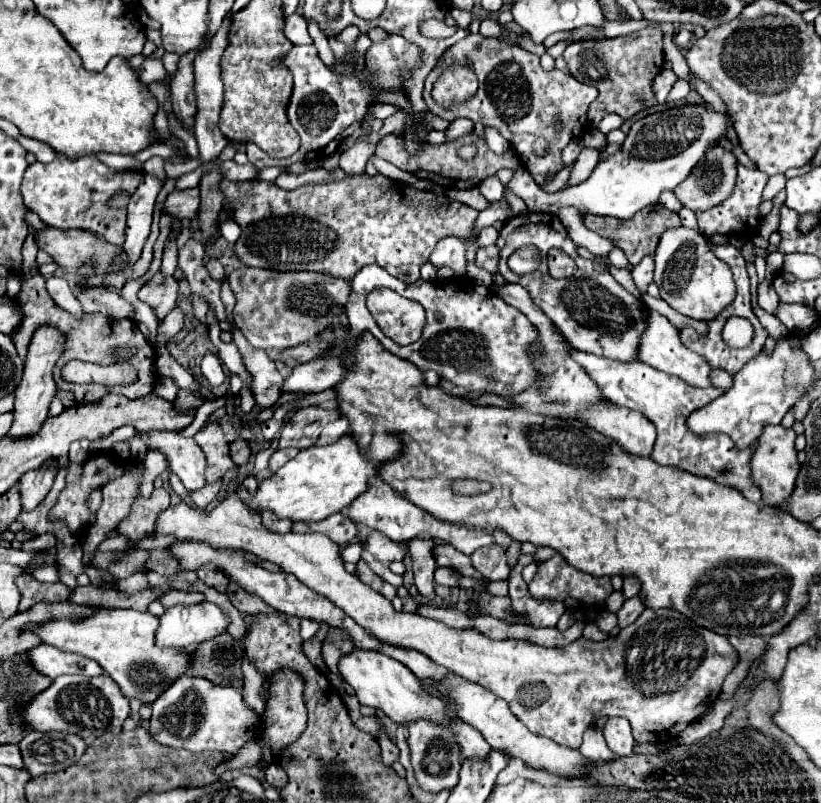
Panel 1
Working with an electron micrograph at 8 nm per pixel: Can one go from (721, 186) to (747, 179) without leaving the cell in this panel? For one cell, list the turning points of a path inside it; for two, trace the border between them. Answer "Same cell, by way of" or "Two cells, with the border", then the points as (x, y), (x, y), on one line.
Two cells, with the border (696, 212), (696, 210), (709, 210), (731, 196), (736, 185), (738, 164)

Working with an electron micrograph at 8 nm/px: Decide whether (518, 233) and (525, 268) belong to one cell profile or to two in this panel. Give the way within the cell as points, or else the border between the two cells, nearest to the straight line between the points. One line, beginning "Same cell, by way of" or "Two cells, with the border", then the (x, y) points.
Two cells, with the border (513, 273), (507, 265), (507, 259), (512, 252), (524, 246), (535, 246), (540, 251), (543, 264)

